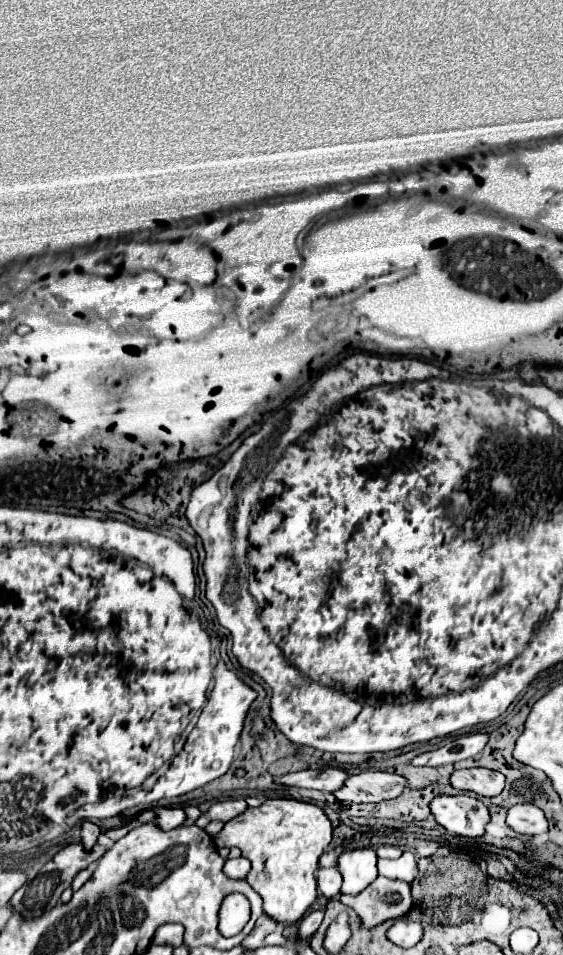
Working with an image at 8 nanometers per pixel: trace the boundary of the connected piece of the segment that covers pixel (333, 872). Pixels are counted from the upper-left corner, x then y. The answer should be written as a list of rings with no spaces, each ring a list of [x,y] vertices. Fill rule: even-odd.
[[[338,866],[332,868],[320,868],[316,872],[316,880],[318,880],[318,892],[326,898],[334,898],[340,894],[342,888],[342,874],[338,870]]]

